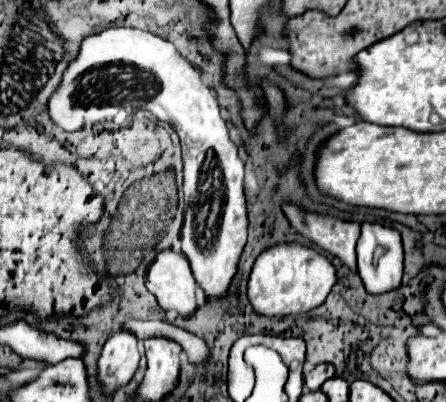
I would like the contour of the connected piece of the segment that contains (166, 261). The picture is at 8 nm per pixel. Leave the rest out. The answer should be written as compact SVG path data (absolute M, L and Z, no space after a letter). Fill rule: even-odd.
M106 28L100 34L90 34L82 40L78 56L68 64L64 76L48 100L48 114L56 126L64 132L76 132L84 128L88 116L90 122L100 122L114 118L120 110L136 110L146 108L158 120L168 122L182 142L182 162L184 162L184 226L182 226L182 252L188 262L184 262L184 254L172 248L156 252L154 262L146 272L146 288L158 298L158 304L164 310L176 310L180 316L190 316L196 302L196 282L202 286L206 296L224 296L232 276L236 274L238 258L246 244L248 236L248 218L246 218L246 200L244 200L244 162L238 156L238 146L232 142L228 126L220 116L220 106L212 88L208 88L194 66L184 60L176 48L144 30L136 28ZM220 230L228 230L228 234L218 236Z

